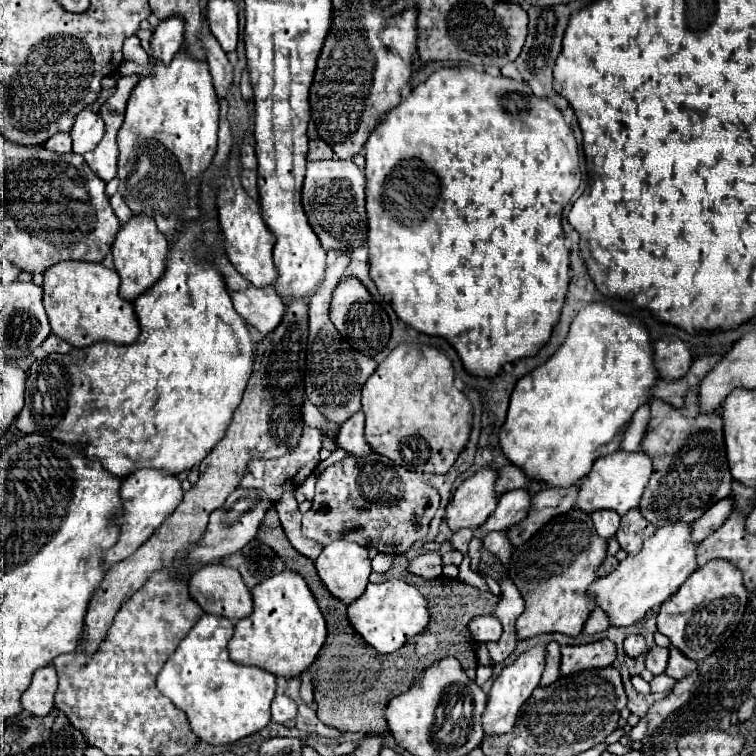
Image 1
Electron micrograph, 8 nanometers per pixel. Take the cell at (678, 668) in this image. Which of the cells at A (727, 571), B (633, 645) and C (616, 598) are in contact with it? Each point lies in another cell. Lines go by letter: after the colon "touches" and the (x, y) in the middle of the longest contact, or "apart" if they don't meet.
A: touches (683, 653)
B: apart
C: apart

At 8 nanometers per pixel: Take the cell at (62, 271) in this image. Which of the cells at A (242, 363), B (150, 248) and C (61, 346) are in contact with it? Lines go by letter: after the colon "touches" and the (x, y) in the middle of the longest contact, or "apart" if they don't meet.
A: touches (114, 342)
B: touches (118, 287)
C: touches (62, 339)

